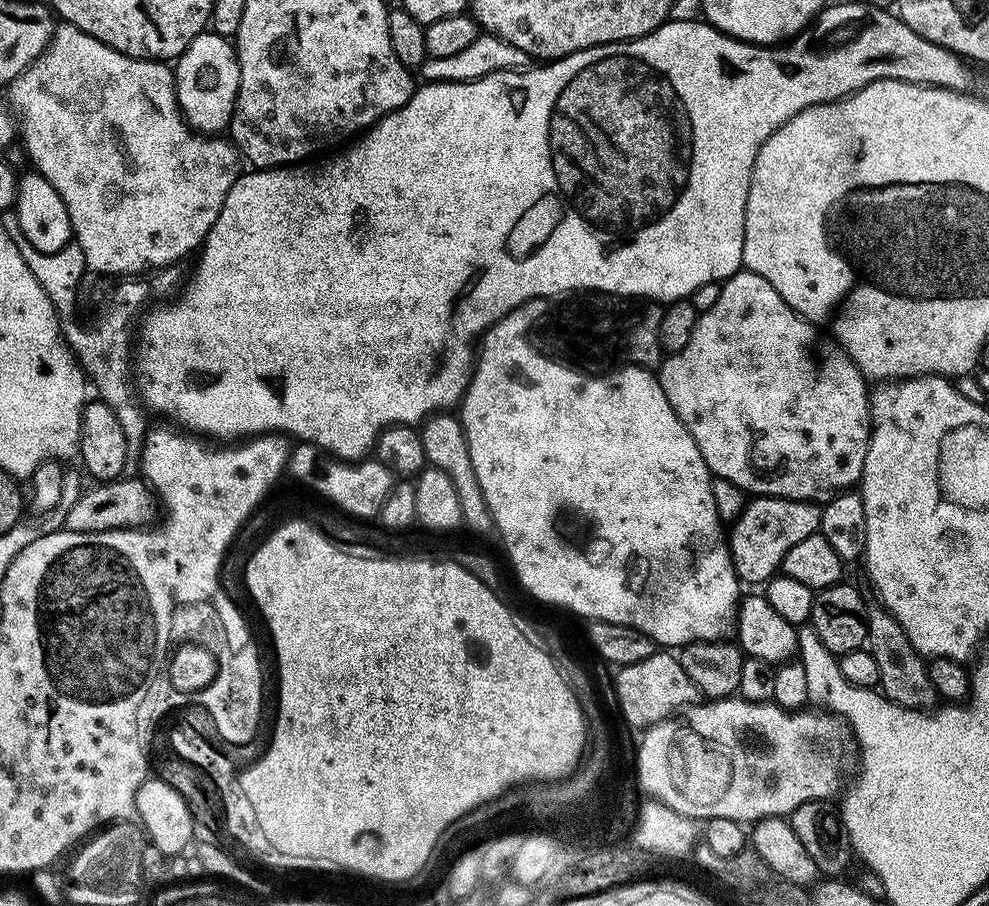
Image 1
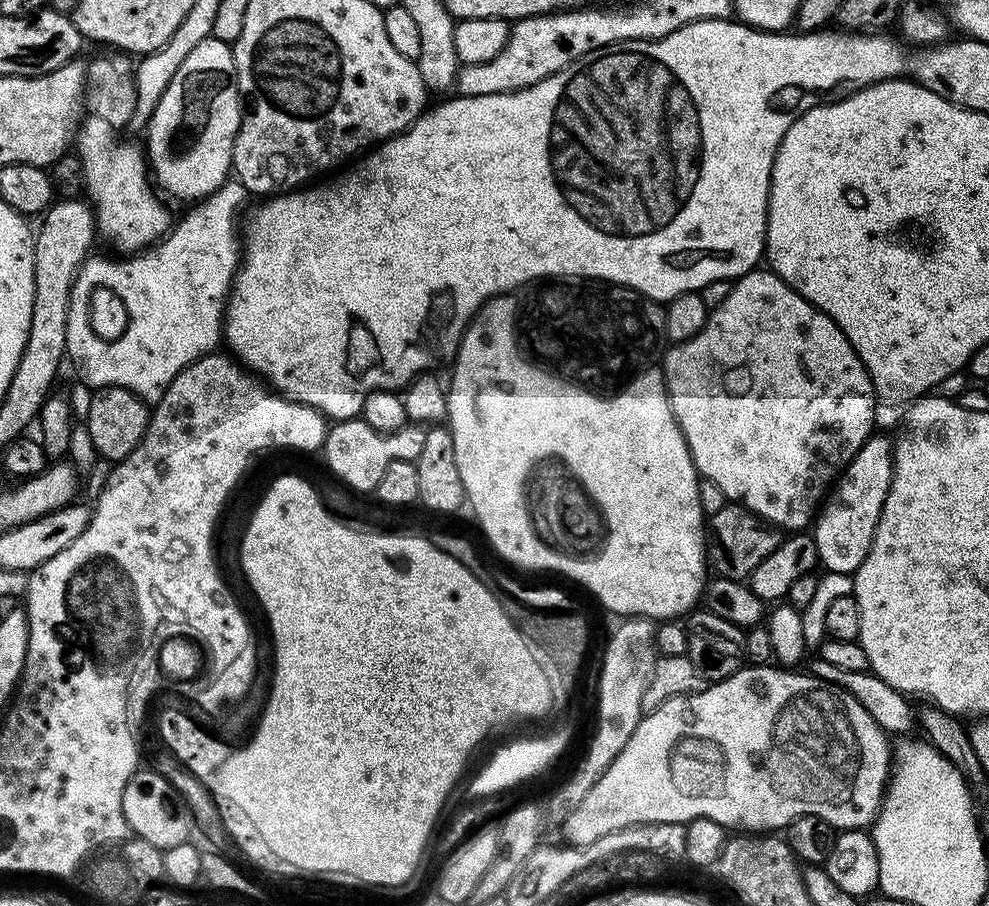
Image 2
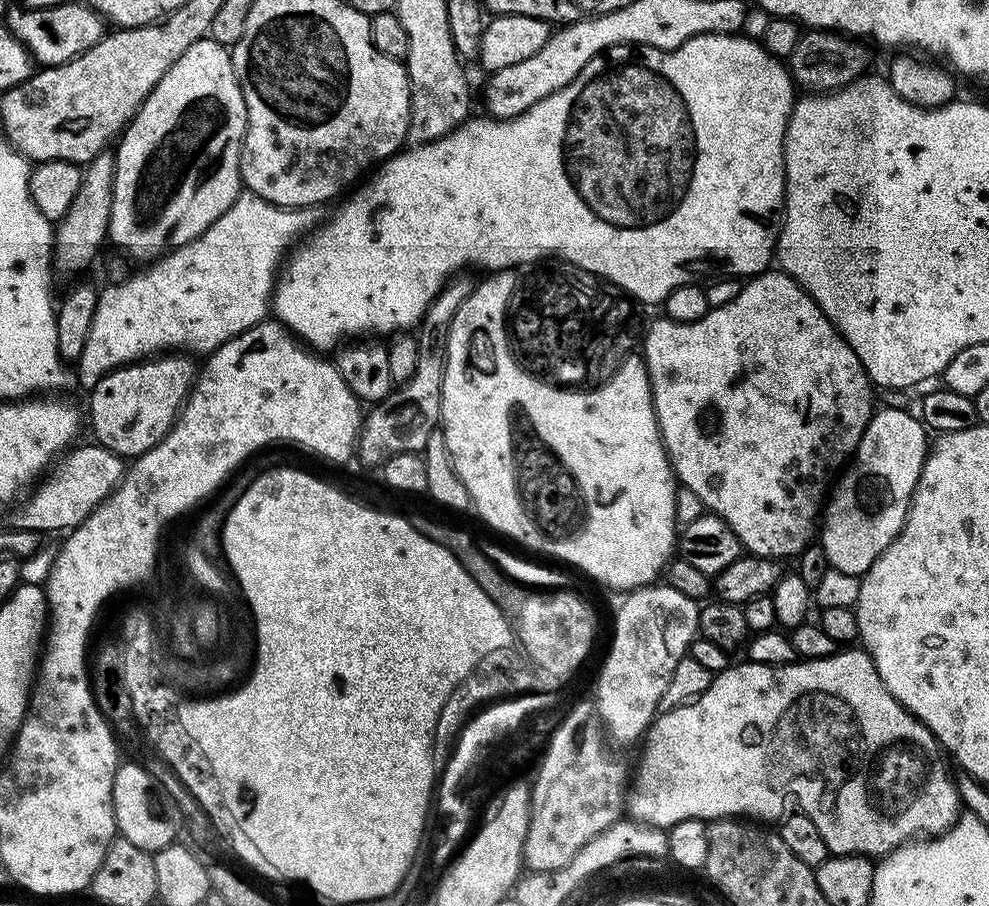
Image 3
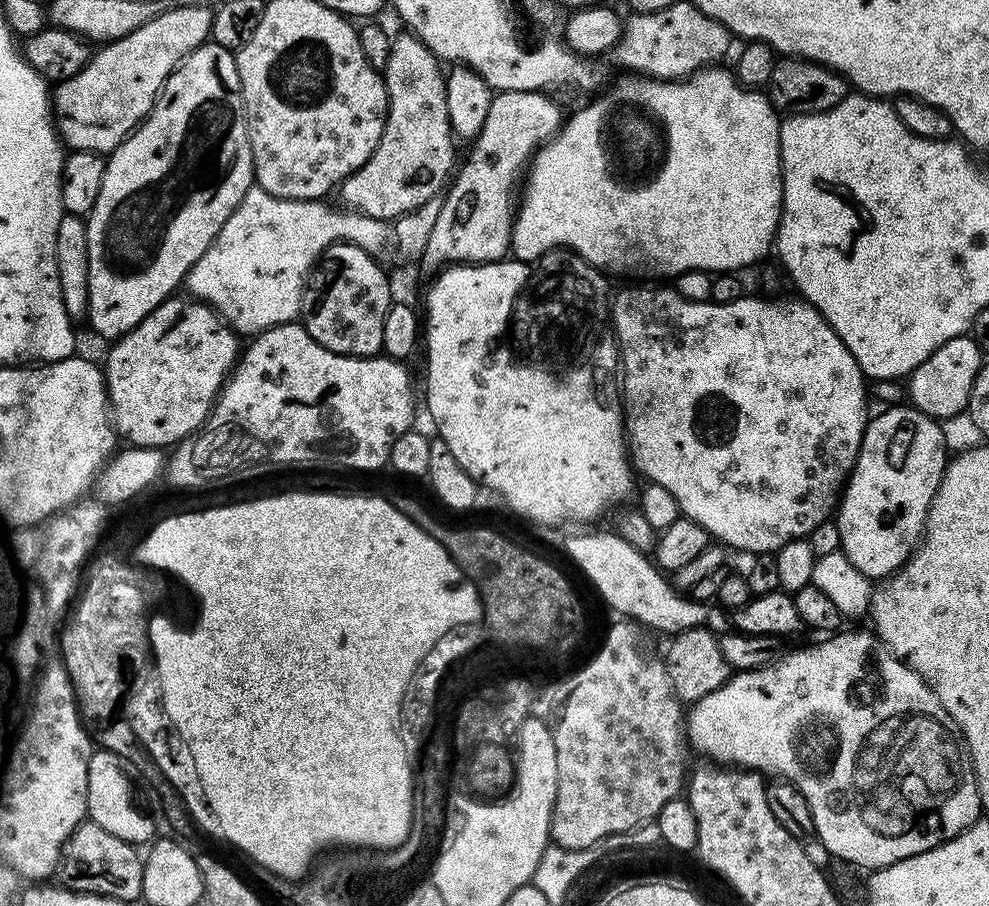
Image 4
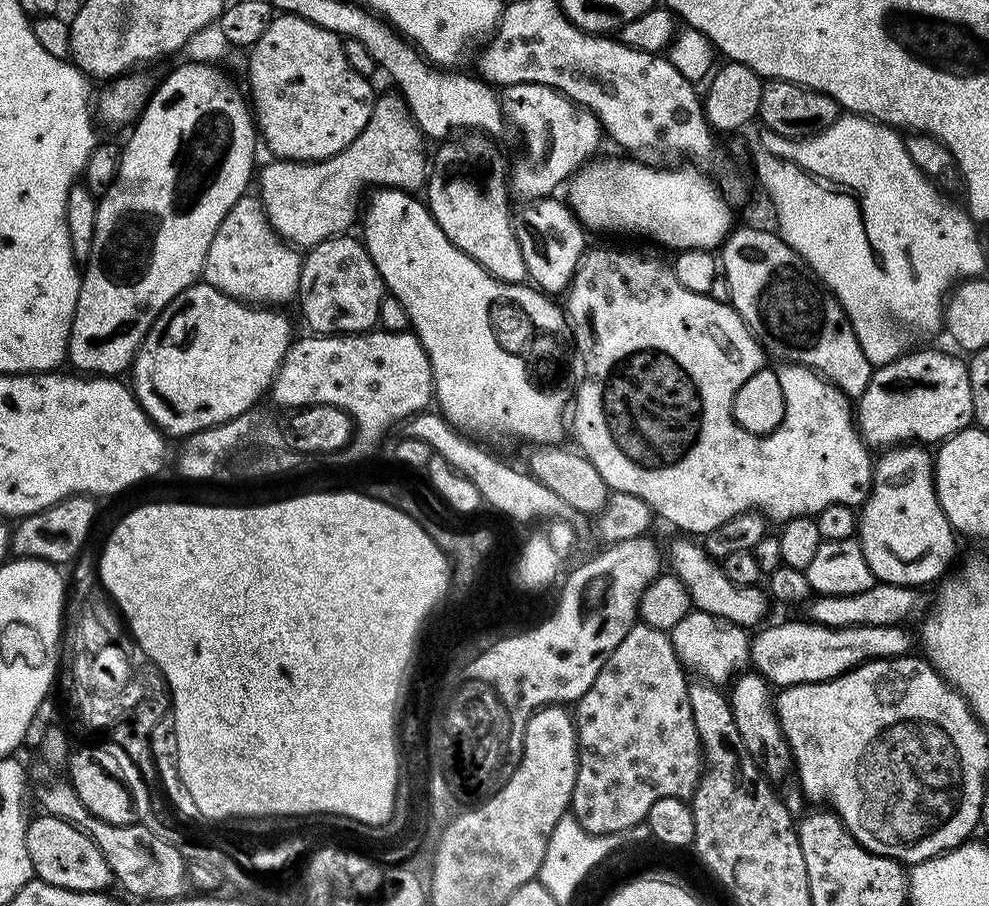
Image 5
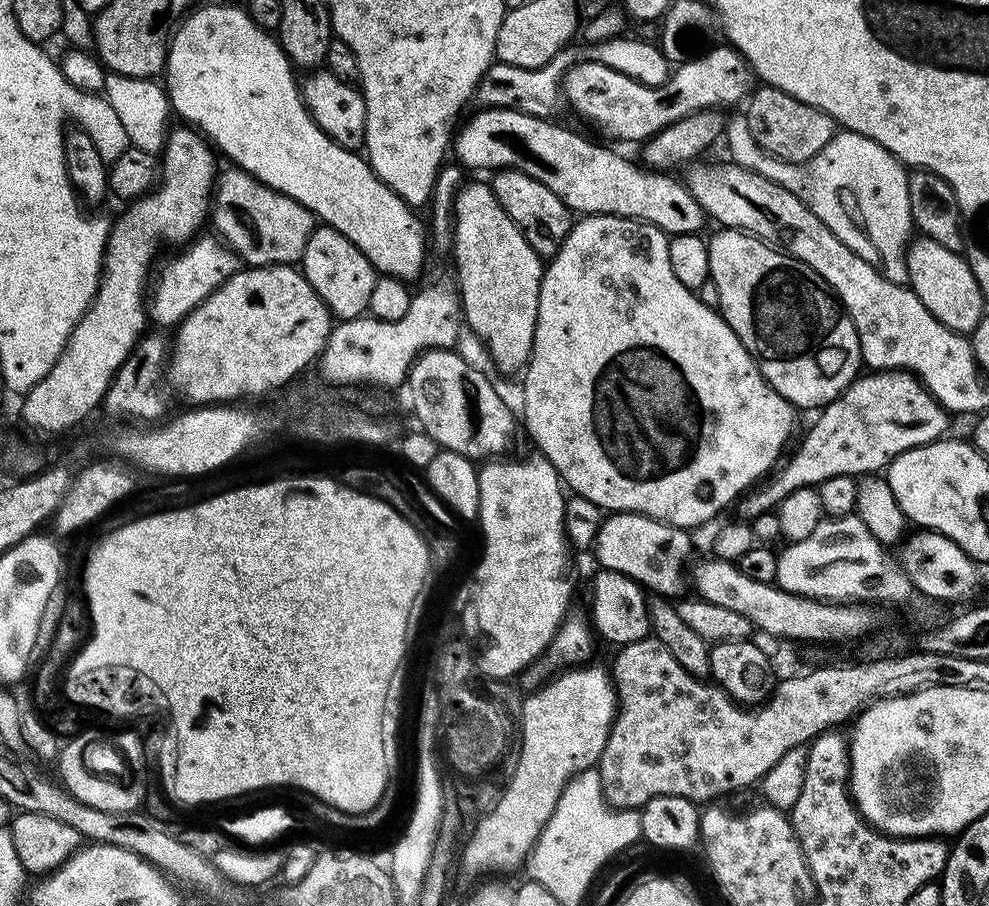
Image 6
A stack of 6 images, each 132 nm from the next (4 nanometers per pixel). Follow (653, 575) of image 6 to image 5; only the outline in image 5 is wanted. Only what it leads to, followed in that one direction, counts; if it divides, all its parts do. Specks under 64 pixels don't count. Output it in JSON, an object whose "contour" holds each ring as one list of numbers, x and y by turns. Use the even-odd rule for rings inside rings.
{"contour":[[680,538,666,548,666,564,673,576,682,582,682,586,689,592,691,607,697,612,705,612,711,616,722,618,739,628,752,630,756,623,768,612,770,597,763,587,739,588,730,578,726,578,723,567,716,560,708,556,703,543,692,538]]}

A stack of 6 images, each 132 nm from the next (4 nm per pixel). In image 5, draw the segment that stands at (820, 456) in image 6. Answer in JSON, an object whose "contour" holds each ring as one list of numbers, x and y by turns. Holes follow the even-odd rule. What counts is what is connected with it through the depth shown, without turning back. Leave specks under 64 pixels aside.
{"contour":[[932,348,925,352,908,350,889,364,881,364,873,371,865,393,860,396,854,408,854,419,860,430,860,438,869,449,887,450,905,442,936,446,973,423,968,366,959,355,956,356,951,356,948,352,935,352]]}

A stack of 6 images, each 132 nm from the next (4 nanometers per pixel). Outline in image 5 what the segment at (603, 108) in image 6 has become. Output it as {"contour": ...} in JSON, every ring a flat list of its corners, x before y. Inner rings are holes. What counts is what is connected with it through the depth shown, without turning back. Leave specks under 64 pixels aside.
{"contour":[[512,83,505,85,500,92,501,108,505,119,522,134,524,144,532,157,529,160,520,160,510,168,510,188,513,193,521,196,521,201,531,202,542,200,553,195,552,192,560,183,580,171,597,155,600,140,603,141,604,131,600,120,588,108,573,103,571,99,562,95,556,88,542,83]]}

